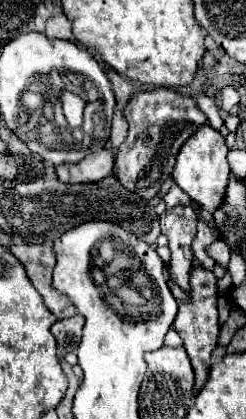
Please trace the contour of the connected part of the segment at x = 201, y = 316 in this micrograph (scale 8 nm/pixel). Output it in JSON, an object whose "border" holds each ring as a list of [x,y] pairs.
{"border":[[[192,268],[190,286],[192,286],[190,304],[180,304],[178,316],[174,320],[174,330],[184,340],[184,348],[190,356],[190,362],[192,362],[192,368],[196,374],[196,384],[194,384],[194,394],[196,394],[202,390],[202,386],[208,380],[210,354],[212,354],[214,346],[218,344],[220,324],[218,324],[218,310],[216,310],[216,278],[214,278],[214,274],[204,270],[204,268]]]}

